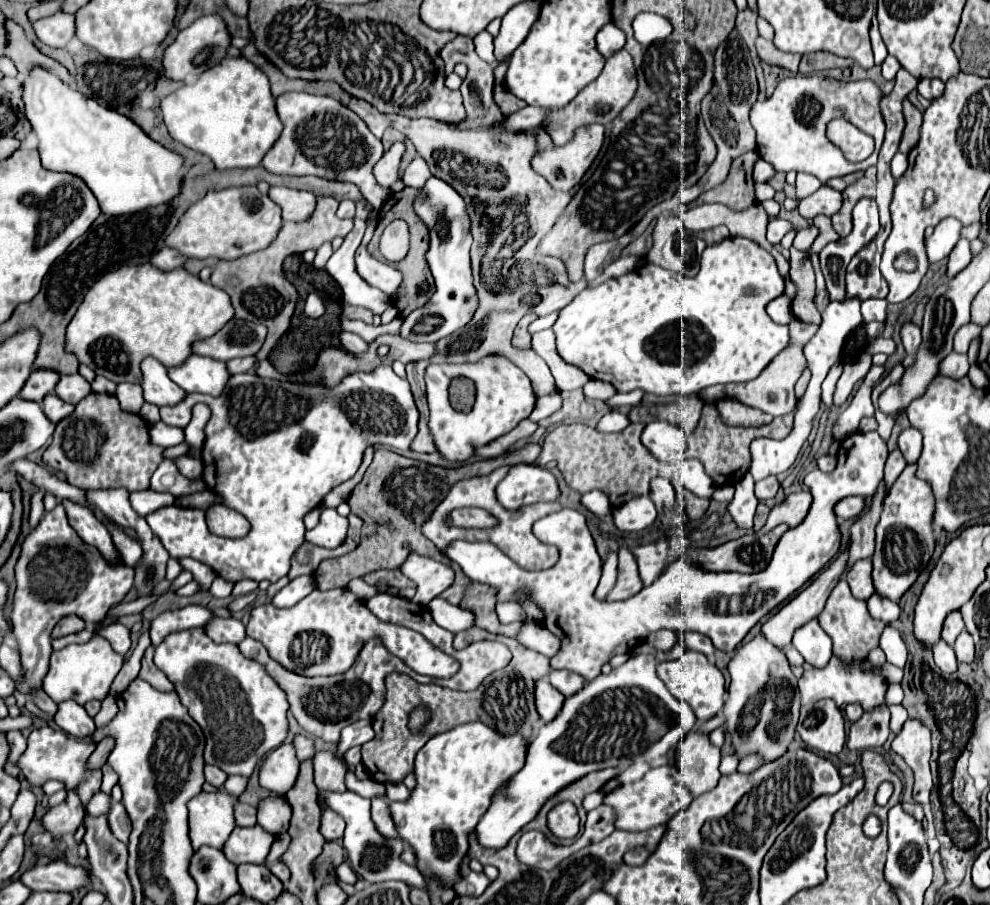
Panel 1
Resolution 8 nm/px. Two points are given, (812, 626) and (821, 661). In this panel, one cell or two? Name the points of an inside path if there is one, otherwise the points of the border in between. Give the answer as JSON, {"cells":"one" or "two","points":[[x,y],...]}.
{"cells":"one","points":[[820,634]]}

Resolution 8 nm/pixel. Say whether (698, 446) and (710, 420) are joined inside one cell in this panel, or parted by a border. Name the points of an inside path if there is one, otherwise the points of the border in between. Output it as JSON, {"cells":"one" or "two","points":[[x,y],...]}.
{"cells":"one","points":[[700,430]]}

